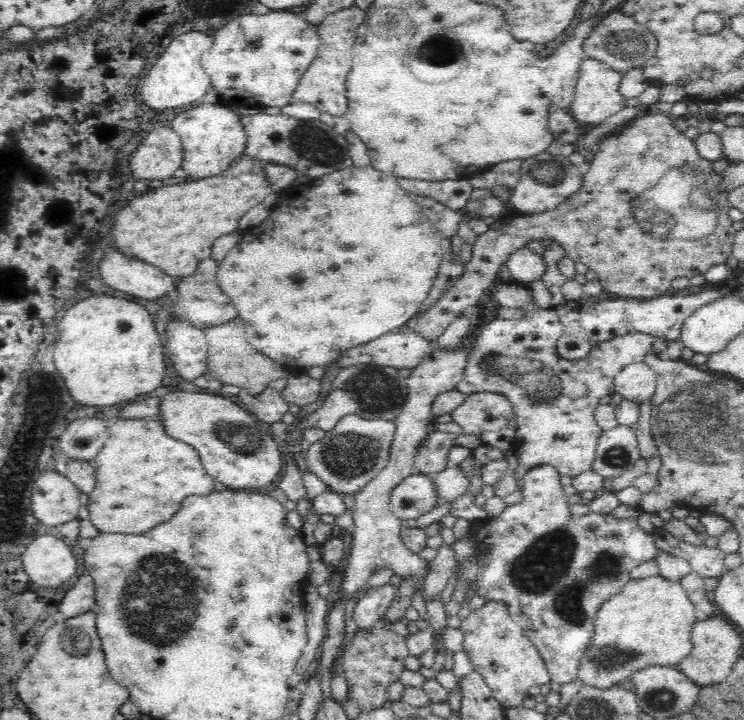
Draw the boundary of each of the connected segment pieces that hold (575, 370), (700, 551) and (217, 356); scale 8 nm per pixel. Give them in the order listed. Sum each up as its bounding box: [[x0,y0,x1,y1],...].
[[456,298,656,480],[654,529,725,578],[206,315,289,396]]

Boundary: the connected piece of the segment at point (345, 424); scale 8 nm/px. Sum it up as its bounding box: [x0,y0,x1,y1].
[307,417,396,495]

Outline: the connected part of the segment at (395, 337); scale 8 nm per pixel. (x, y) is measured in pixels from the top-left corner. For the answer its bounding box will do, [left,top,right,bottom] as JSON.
[337,330,434,369]

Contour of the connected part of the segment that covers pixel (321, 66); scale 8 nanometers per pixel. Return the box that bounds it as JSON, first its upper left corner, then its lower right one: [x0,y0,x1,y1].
[292,5,365,116]

